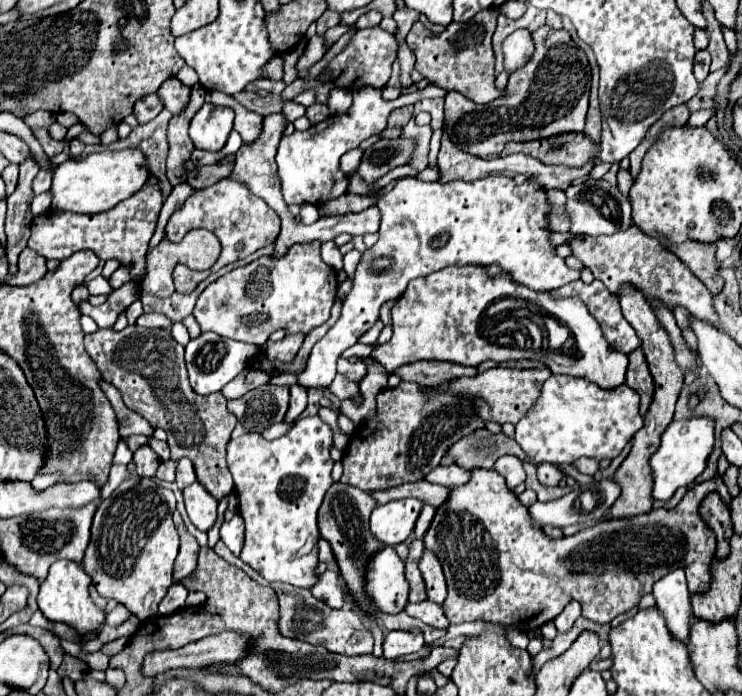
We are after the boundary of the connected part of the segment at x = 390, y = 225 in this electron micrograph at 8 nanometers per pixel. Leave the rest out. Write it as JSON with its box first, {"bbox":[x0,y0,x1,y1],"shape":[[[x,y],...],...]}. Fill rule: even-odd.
{"bbox":[298,176,580,388],"shape":[[[488,176],[474,182],[454,180],[448,184],[402,178],[376,206],[382,212],[380,238],[358,262],[352,280],[354,288],[344,298],[340,320],[314,344],[306,370],[298,376],[298,382],[306,388],[330,386],[336,376],[338,356],[356,344],[378,320],[380,306],[386,300],[398,298],[408,282],[418,276],[446,266],[498,264],[518,284],[538,292],[560,288],[580,278],[578,270],[570,270],[554,254],[554,246],[548,240],[546,190],[532,178],[522,186],[516,186],[508,176]]]}

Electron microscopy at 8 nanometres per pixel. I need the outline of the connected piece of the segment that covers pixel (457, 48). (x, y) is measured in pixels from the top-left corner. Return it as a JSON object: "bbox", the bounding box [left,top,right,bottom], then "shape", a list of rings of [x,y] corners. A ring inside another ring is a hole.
{"bbox":[406,8,504,104],"shape":[[[498,8],[480,10],[480,14],[472,18],[472,22],[452,22],[438,36],[430,34],[420,22],[414,22],[406,42],[416,56],[416,70],[428,82],[446,90],[460,90],[464,96],[480,104],[486,104],[492,98],[504,94],[504,90],[494,88],[494,52],[490,40],[496,28],[496,16]]]}

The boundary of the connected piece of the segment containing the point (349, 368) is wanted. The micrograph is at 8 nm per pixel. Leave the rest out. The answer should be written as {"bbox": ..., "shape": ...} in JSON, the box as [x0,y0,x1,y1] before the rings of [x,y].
{"bbox":[338,358,366,382],"shape":[[[340,358],[340,360],[338,360],[338,374],[346,376],[346,378],[352,380],[352,382],[358,382],[358,380],[362,380],[364,374],[366,374],[366,364],[364,364],[364,362],[348,362],[348,360]]]}

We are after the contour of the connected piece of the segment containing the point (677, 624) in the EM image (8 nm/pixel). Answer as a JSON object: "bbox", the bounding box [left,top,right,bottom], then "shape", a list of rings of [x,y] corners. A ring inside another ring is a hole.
{"bbox":[652,568,692,640],"shape":[[[682,568],[670,570],[666,578],[660,578],[654,584],[652,594],[656,598],[656,606],[666,618],[668,630],[678,640],[686,640],[688,630],[690,630],[692,610],[690,610],[690,592],[686,586],[684,570]]]}

